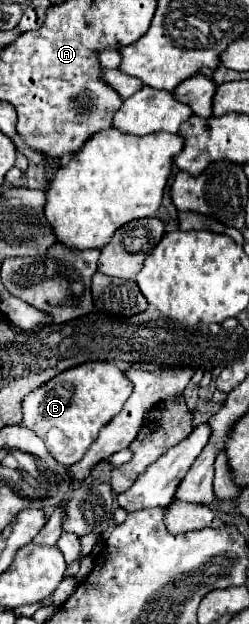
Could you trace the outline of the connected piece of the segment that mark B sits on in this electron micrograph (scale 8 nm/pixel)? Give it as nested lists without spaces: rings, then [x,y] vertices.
[[[93,361],[53,377],[23,401],[23,425],[35,431],[51,455],[65,465],[81,461],[91,443],[99,437],[99,431],[123,409],[133,391],[133,383],[115,363]]]

